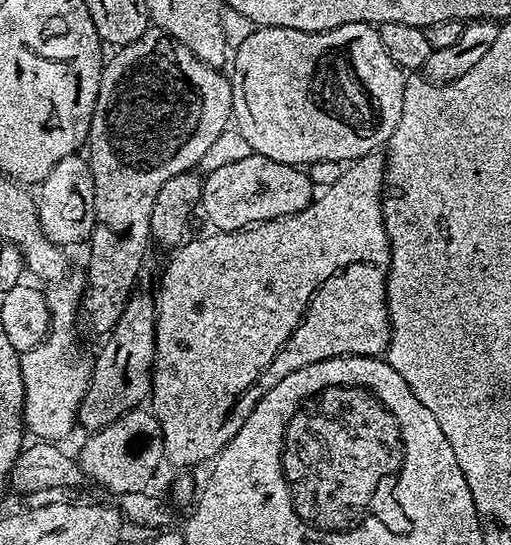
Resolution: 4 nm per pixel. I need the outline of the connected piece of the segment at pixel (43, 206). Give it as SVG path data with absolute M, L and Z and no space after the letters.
M73 154L62 158L46 179L41 180L35 193L36 213L40 219L40 229L50 238L50 242L61 246L91 241L96 215L94 214L94 178L83 155Z

